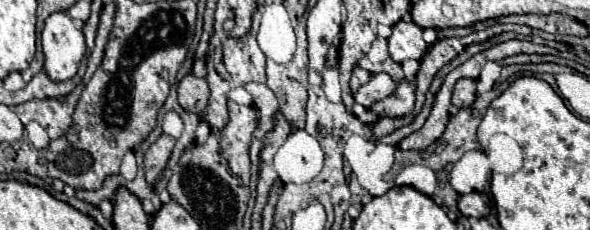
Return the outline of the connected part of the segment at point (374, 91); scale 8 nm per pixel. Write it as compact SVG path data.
M374 74L368 84L364 84L362 88L358 88L354 92L354 100L358 104L362 104L364 108L370 108L374 102L390 96L394 92L394 88L396 88L396 84L392 82L392 78L388 74Z

